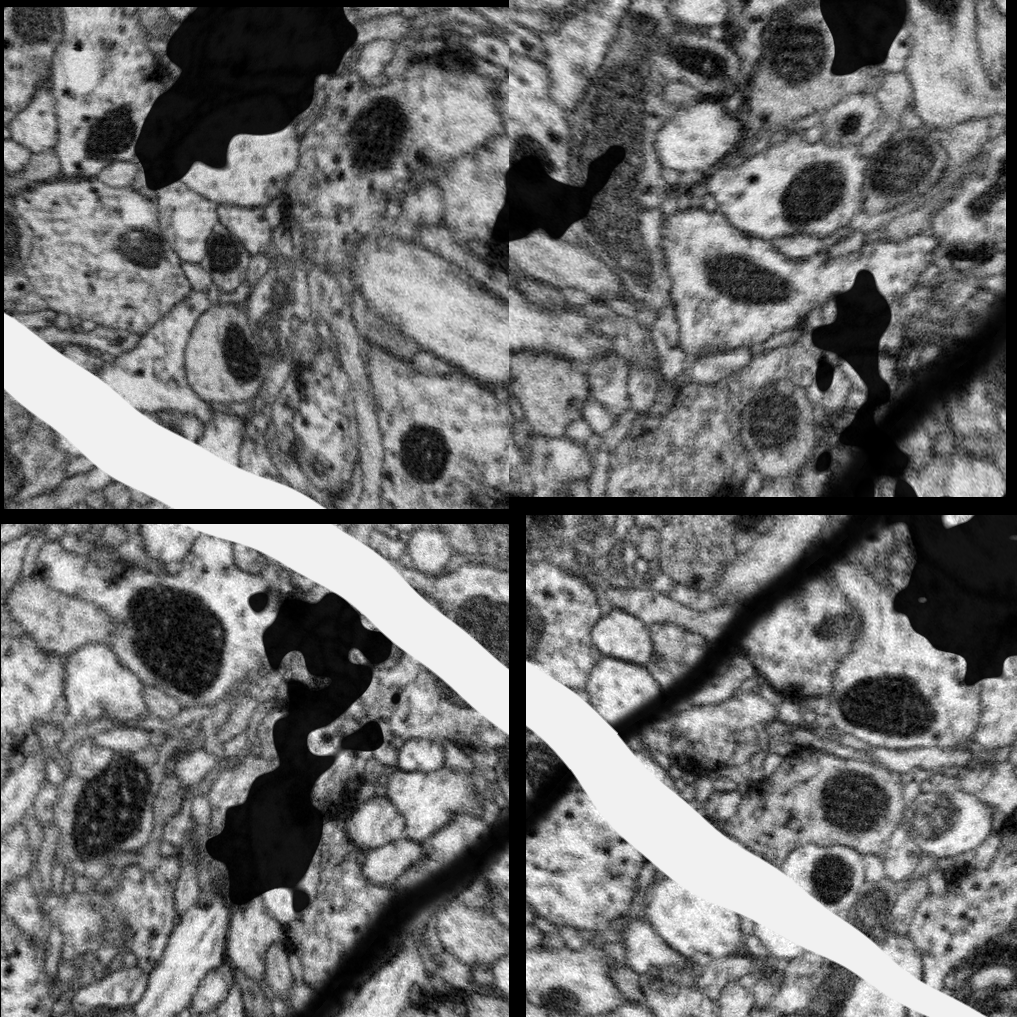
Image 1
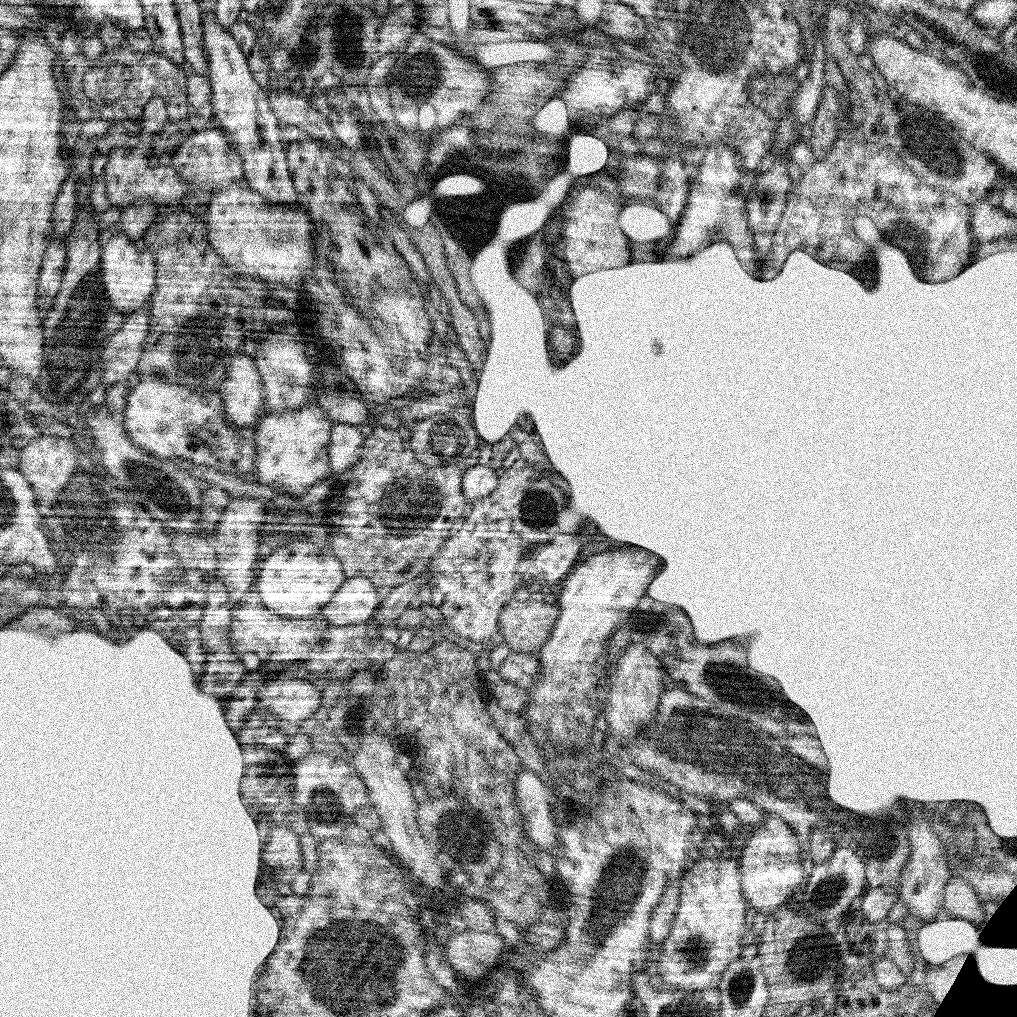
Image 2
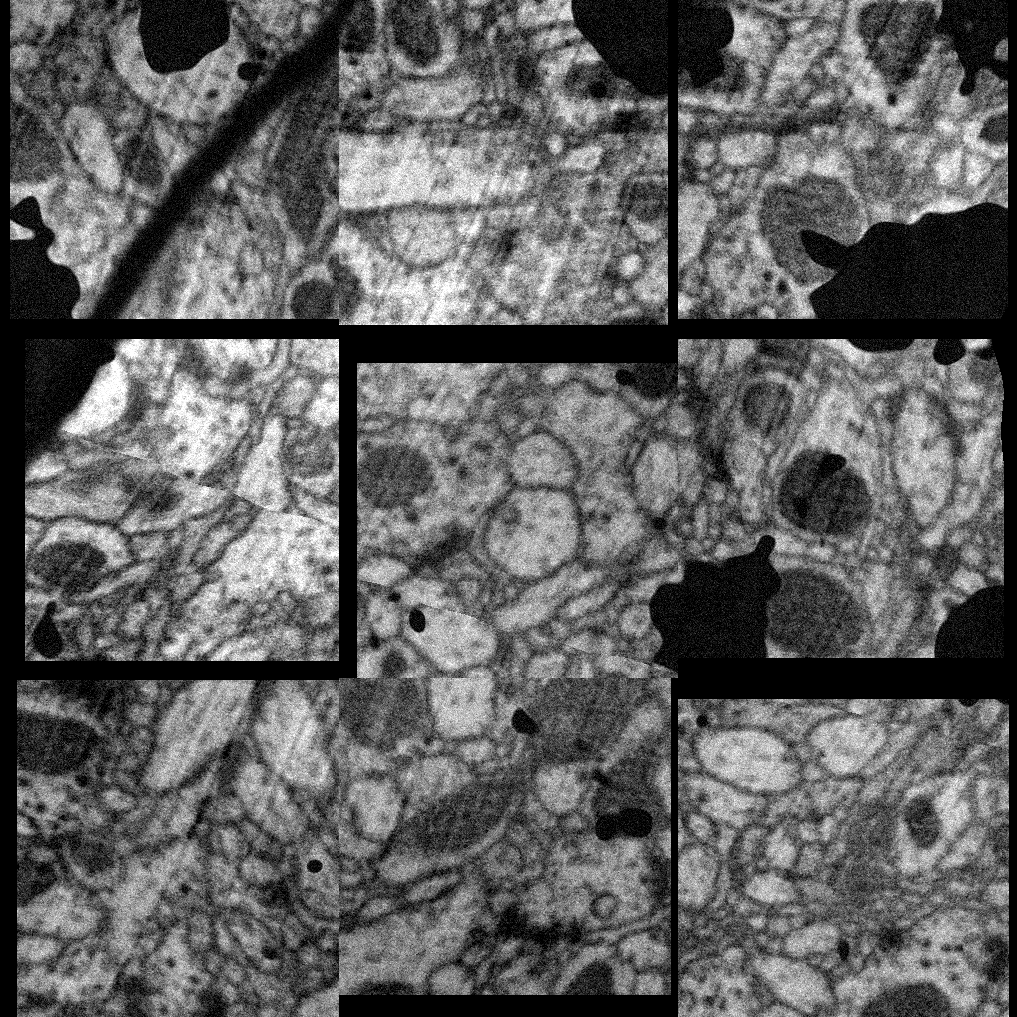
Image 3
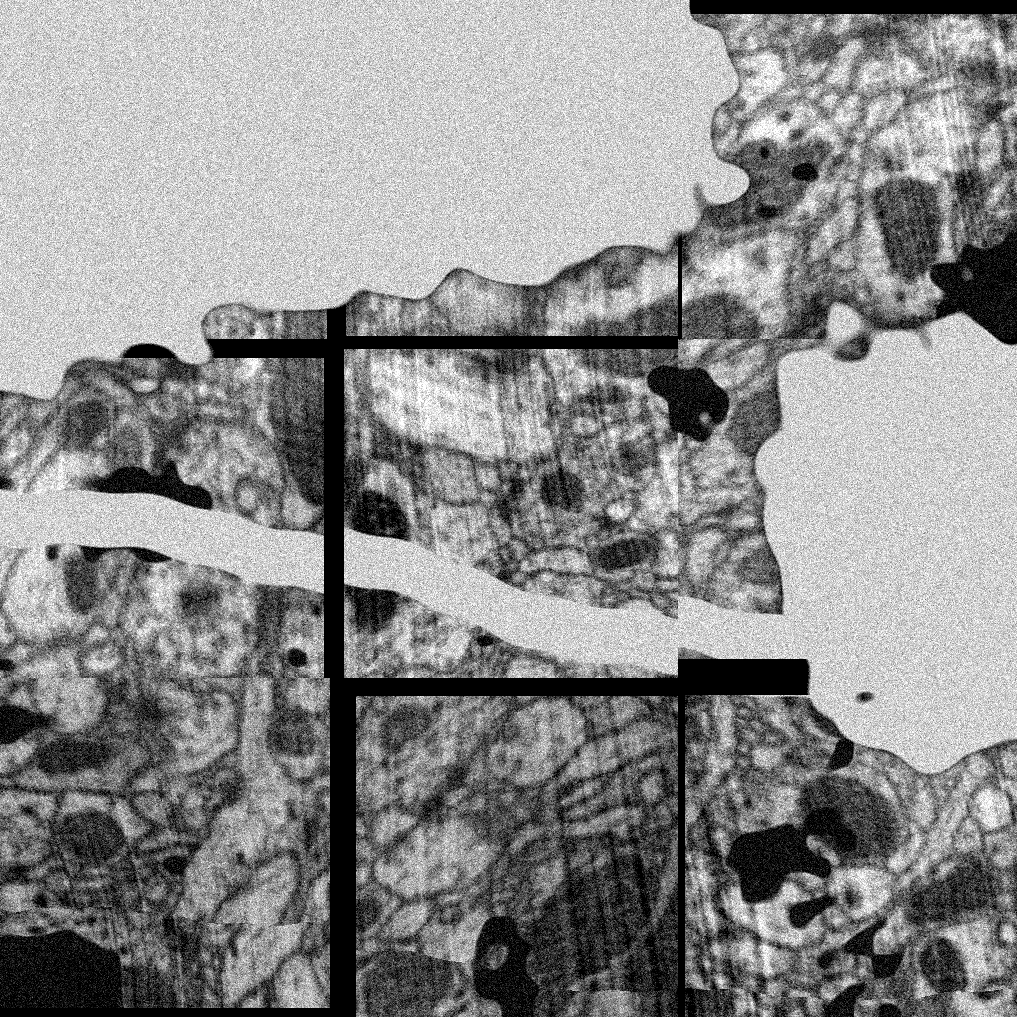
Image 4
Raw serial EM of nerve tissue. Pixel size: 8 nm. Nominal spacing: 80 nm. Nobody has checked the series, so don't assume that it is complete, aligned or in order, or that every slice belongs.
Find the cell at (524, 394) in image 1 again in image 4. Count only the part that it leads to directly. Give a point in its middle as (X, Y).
(453, 477)

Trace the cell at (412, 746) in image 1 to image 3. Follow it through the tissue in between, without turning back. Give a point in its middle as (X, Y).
(377, 574)

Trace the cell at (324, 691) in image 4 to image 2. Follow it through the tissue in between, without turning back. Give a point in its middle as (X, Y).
(479, 483)

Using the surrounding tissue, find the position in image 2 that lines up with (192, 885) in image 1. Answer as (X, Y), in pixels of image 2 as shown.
(270, 97)

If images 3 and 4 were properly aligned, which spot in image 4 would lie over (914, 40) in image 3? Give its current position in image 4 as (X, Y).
(926, 213)

